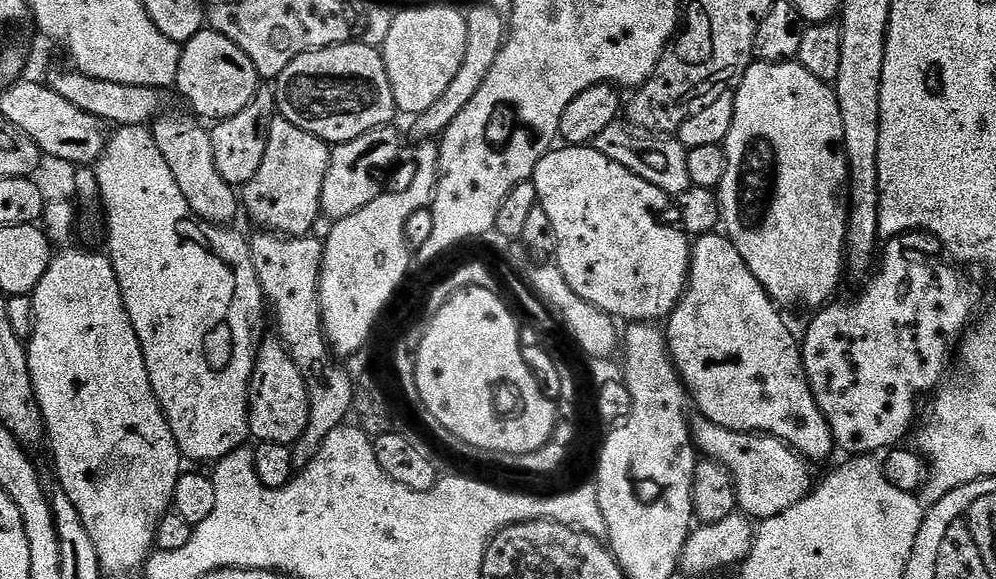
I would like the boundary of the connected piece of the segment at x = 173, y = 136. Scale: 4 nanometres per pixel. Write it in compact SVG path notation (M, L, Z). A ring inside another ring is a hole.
M192 114L164 115L157 115L151 121L150 131L162 158L166 158L166 166L170 166L170 174L174 174L174 182L178 182L178 190L182 190L182 198L190 202L190 210L194 210L194 214L205 223L231 225L236 211L241 211L242 200L237 189L227 184L222 174L218 174L218 166L214 166L214 148L209 129L204 129L205 125Z

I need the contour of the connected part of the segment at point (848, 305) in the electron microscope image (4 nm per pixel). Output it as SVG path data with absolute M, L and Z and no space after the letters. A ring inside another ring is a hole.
M908 234L891 237L885 248L883 245L878 267L867 277L868 285L861 290L860 296L821 307L813 315L817 316L809 322L804 336L802 332L800 356L804 359L808 385L818 402L818 410L822 410L830 426L833 445L839 451L841 448L848 452L844 454L849 457L891 450L903 441L900 439L908 431L913 431L916 399L927 392L935 393L945 383L954 364L954 353L977 315L976 303L980 296L959 272L961 269L951 263L931 260L926 253L912 248L912 239Z

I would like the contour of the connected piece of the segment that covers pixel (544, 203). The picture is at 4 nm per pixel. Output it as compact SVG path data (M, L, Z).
M594 146L553 147L538 162L531 182L536 187L538 207L546 210L554 226L554 263L578 298L624 322L660 322L671 316L688 286L692 249L689 237L679 227L660 224L656 217L667 204L669 207L666 193L626 166L618 166Z

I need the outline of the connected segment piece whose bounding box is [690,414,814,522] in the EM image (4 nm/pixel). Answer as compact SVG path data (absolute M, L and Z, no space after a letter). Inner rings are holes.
M699 414L690 420L692 443L701 457L720 464L732 475L736 487L736 507L756 522L774 518L798 502L814 488L813 465L776 436L759 432L735 432Z

